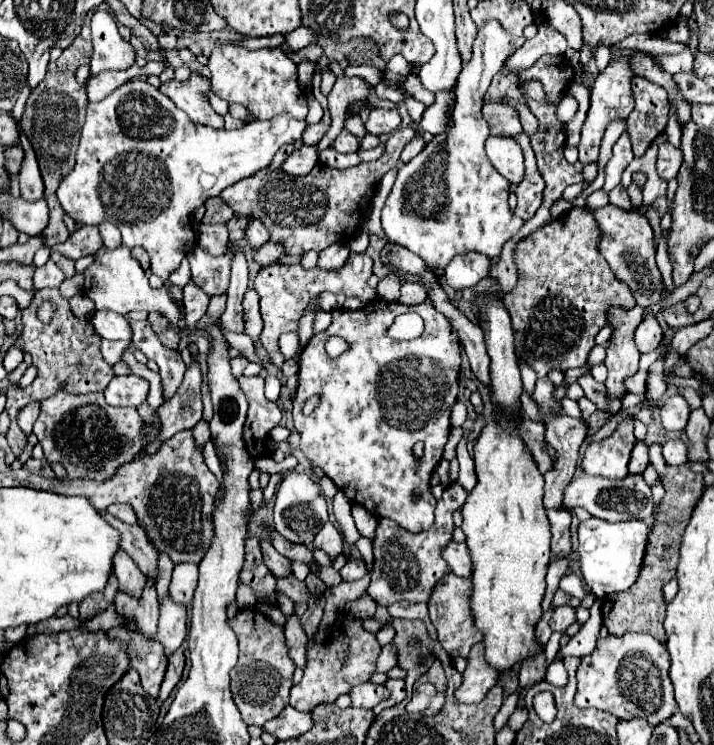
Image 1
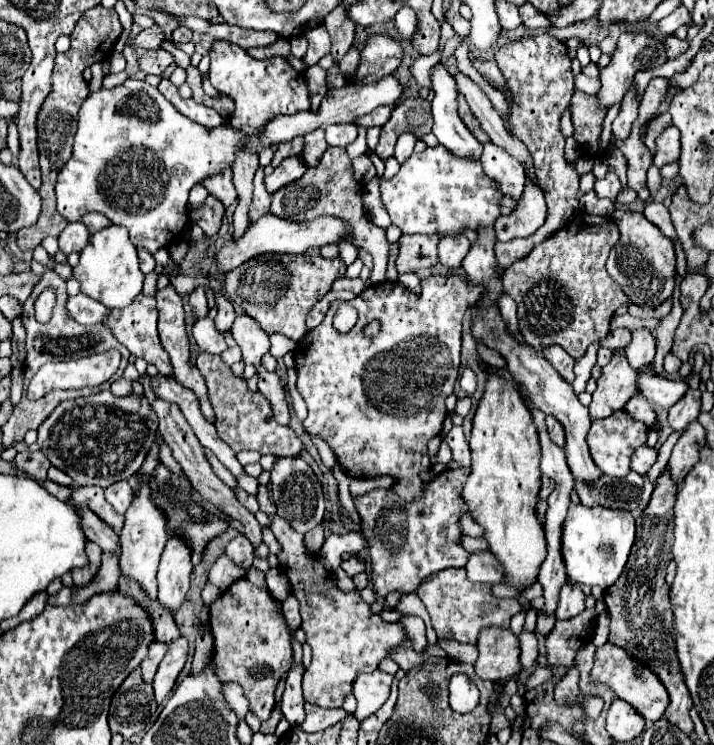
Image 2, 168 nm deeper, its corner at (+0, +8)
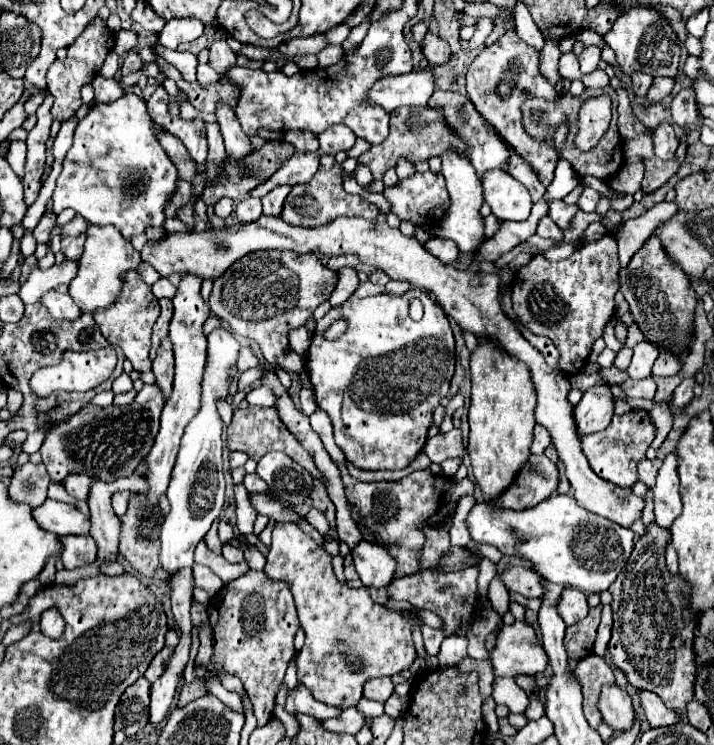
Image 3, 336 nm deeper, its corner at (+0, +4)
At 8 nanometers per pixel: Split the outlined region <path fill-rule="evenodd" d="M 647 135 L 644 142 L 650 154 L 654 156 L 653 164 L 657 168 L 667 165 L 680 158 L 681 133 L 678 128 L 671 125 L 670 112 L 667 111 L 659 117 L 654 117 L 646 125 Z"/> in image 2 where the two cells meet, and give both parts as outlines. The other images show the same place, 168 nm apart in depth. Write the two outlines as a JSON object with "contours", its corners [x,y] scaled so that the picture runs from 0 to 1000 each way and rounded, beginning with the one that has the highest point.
{"contours":[[[[937,149],[929,152],[923,157],[916,157],[905,168],[903,172],[906,174],[906,181],[903,189],[901,191],[906,200],[910,201],[910,207],[913,209],[917,209],[920,203],[919,185],[922,185],[922,183],[930,177],[930,173],[936,172],[938,168],[940,156]]],[[[944,168],[936,169],[930,177],[919,185],[920,203],[916,209],[915,220],[920,226],[934,221],[952,212],[954,204],[954,179]]]]}

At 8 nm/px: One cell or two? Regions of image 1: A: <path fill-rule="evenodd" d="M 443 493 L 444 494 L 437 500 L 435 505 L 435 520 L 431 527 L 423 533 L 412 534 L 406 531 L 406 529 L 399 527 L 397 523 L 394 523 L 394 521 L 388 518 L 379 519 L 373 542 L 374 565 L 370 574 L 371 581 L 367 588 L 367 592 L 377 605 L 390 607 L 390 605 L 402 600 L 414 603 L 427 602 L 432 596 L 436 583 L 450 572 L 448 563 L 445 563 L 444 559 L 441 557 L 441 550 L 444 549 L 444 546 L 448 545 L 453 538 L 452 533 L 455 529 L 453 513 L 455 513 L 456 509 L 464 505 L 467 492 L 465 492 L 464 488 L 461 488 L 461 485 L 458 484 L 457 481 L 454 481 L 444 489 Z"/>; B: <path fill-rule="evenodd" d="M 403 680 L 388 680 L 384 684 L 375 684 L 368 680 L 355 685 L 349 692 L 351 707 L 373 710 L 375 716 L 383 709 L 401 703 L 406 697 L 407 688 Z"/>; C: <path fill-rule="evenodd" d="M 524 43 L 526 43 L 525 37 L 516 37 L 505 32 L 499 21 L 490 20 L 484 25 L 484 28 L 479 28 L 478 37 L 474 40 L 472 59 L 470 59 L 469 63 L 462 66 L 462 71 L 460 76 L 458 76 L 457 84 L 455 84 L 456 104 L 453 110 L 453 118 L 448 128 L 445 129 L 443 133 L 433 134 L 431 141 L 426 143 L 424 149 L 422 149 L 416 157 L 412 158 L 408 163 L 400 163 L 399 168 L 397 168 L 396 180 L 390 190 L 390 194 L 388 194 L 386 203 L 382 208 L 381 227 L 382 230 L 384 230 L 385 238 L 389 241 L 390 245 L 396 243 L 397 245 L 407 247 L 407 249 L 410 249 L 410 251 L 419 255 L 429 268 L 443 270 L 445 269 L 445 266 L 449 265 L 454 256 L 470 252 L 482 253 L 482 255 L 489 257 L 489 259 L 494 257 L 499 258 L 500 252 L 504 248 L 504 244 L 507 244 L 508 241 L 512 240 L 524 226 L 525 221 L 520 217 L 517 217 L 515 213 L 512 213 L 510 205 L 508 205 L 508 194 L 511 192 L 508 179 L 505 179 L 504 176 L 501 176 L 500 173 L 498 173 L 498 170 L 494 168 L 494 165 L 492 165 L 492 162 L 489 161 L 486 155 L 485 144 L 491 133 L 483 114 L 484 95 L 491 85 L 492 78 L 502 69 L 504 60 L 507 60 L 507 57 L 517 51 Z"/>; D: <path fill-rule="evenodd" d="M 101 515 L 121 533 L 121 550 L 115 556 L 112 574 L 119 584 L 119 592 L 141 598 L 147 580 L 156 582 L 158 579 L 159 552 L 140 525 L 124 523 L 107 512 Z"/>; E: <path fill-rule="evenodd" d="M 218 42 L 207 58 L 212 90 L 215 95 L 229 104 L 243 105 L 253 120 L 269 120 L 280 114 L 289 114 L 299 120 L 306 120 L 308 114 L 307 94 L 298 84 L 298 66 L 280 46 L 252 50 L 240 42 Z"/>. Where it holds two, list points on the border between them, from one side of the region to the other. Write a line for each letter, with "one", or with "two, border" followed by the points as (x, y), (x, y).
A: one
B: two, border (384, 684), (383, 686), (389, 694), (373, 710)
C: one
D: two, border (121, 550), (133, 560), (147, 579)
E: one

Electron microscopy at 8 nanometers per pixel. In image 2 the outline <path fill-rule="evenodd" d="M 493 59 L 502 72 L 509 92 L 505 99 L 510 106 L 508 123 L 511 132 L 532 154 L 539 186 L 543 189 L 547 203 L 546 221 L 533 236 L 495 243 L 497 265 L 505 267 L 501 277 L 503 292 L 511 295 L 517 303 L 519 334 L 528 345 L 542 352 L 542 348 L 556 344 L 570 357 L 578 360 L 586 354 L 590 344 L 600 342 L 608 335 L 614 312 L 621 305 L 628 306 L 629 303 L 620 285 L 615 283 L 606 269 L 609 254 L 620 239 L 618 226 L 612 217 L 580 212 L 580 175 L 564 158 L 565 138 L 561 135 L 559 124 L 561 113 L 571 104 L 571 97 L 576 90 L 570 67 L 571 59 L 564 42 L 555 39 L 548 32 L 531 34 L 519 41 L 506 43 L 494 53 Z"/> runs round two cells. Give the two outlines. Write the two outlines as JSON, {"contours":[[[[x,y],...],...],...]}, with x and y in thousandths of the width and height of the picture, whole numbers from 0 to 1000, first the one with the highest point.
{"contours":[[[[768,43],[744,46],[742,50],[734,50],[727,55],[709,58],[692,71],[690,79],[703,97],[713,123],[713,129],[707,129],[707,133],[714,142],[711,165],[716,177],[745,207],[755,250],[761,254],[766,272],[765,297],[756,309],[746,313],[746,317],[693,326],[696,356],[711,360],[721,350],[742,341],[749,329],[796,302],[807,287],[814,286],[812,235],[790,212],[791,185],[787,184],[783,173],[786,152],[800,140],[800,130],[807,119],[794,62]]],[[[814,285],[775,317],[749,329],[737,345],[707,360],[702,372],[704,392],[716,396],[724,407],[727,448],[739,463],[759,472],[759,467],[779,462],[798,479],[810,483],[821,475],[826,462],[840,459],[852,450],[856,444],[854,431],[863,415],[870,409],[881,409],[874,391],[849,361],[853,341],[867,321],[868,313],[860,293]]]]}

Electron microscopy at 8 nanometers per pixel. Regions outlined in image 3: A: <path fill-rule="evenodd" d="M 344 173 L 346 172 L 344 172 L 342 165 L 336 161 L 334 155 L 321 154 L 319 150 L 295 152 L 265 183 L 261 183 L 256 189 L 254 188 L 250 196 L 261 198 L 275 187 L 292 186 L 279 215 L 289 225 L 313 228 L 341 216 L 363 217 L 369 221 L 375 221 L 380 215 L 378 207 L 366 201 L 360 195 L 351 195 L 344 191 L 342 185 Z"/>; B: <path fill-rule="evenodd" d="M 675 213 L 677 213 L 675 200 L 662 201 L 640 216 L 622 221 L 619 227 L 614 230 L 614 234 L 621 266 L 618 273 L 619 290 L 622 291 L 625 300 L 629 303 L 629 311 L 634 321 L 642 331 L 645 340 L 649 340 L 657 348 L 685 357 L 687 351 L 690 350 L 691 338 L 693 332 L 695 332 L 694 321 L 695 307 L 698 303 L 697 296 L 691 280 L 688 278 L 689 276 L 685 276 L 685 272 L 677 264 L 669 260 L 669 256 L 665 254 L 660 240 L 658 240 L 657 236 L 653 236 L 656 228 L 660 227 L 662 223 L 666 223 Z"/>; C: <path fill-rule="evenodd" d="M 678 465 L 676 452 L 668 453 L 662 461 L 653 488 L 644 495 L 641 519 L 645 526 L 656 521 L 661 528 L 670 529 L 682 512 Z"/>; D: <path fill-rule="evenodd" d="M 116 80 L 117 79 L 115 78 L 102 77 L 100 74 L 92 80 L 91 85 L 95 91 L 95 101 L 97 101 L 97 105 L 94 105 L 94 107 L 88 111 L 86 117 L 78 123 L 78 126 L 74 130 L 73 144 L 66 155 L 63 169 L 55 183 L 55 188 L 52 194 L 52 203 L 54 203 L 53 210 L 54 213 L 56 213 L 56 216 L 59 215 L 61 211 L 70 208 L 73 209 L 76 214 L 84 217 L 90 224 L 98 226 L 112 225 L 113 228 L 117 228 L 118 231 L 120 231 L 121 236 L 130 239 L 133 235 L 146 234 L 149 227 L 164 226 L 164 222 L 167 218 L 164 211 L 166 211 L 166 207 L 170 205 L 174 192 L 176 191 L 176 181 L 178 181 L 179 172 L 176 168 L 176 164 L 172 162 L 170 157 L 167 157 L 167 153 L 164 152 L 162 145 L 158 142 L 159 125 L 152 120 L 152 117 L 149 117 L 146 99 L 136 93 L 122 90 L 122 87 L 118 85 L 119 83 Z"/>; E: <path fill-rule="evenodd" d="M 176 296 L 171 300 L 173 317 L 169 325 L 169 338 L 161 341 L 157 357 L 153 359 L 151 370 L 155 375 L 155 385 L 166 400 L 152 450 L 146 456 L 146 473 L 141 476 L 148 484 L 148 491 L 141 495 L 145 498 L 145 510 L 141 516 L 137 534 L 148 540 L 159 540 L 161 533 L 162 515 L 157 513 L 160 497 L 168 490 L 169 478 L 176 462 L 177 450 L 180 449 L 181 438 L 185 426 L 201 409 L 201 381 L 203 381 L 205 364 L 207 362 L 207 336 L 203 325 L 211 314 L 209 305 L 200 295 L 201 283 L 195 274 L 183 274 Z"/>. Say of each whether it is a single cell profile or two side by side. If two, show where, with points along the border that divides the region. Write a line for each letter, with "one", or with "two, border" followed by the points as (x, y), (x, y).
A: two, border (321, 154), (319, 166), (311, 178), (306, 182), (292, 186)
B: two, border (652, 235), (650, 234), (643, 241), (627, 264), (621, 267)
C: two, border (653, 488), (653, 504), (654, 520)
D: two, border (125, 92), (109, 102), (97, 103)
E: two, border (169, 338), (174, 360), (174, 375), (172, 377), (172, 392), (166, 401)

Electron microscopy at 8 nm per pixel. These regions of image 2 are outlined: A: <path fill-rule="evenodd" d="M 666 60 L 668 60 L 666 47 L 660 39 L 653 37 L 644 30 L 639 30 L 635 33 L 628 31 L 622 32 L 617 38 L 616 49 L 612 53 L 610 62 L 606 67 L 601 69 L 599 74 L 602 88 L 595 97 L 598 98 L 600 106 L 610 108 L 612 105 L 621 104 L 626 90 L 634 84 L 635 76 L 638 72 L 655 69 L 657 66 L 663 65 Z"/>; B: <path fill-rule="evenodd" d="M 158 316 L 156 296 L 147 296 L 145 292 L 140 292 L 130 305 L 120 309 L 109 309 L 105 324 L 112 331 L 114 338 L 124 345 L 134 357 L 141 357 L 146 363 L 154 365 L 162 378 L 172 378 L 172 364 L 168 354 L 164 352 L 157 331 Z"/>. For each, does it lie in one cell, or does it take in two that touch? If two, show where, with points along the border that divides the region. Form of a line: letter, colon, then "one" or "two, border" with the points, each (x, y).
A: one
B: one

